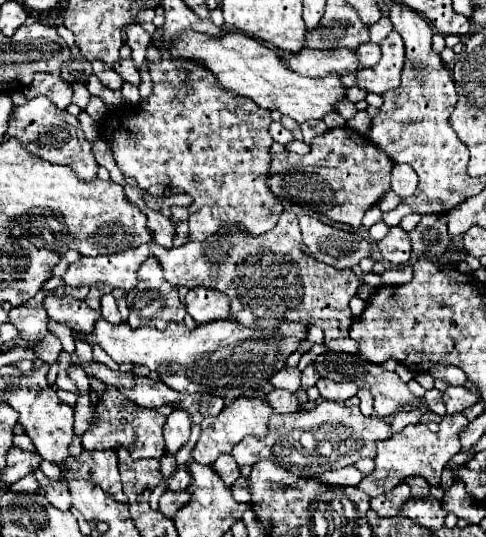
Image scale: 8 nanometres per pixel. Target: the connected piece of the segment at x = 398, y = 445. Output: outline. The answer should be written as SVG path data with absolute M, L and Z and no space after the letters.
M445 414L439 424L439 432L431 432L427 424L415 424L415 426L405 426L399 434L393 434L383 442L375 442L377 448L377 454L373 458L375 470L363 478L359 488L369 496L377 496L385 490L391 490L391 486L395 488L407 476L423 476L431 486L441 488L441 472L449 462L449 458L461 450L459 432L467 424L469 420L463 414Z

